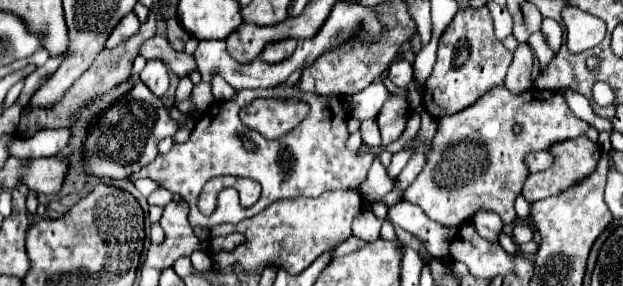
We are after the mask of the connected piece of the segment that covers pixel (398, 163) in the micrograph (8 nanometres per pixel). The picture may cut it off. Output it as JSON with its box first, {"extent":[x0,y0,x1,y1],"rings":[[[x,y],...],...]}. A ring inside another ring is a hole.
{"extent":[388,146,414,180],"rings":[[[412,146],[408,152],[396,152],[396,154],[394,154],[392,164],[390,164],[390,170],[388,170],[388,176],[390,176],[392,180],[394,180],[394,178],[400,174],[400,170],[406,166],[406,162],[408,162],[412,150],[414,150],[414,146]]]}

